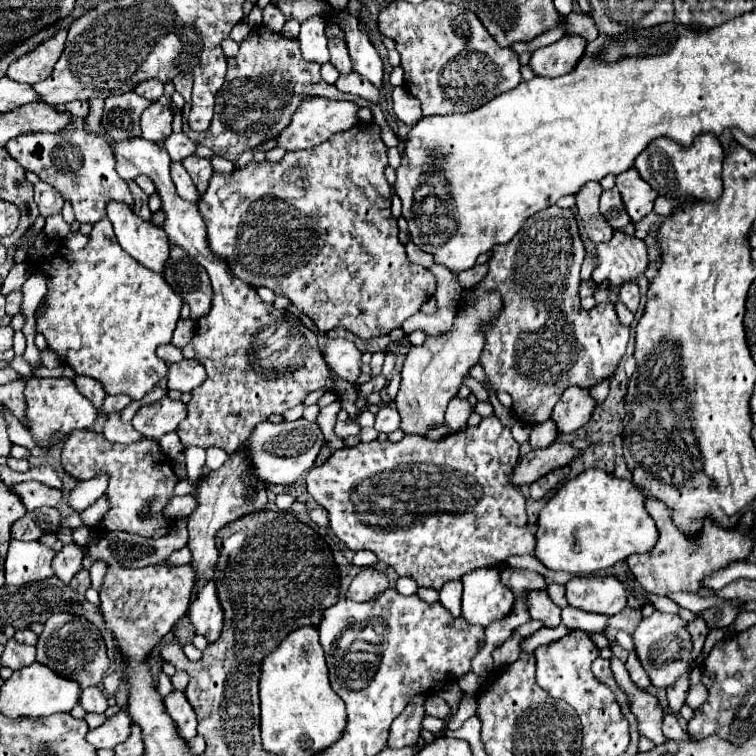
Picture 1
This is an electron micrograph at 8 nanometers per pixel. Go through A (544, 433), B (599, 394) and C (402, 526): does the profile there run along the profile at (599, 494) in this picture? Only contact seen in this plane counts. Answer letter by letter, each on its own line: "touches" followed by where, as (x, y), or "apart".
A: apart
B: apart
C: touches (535, 540)

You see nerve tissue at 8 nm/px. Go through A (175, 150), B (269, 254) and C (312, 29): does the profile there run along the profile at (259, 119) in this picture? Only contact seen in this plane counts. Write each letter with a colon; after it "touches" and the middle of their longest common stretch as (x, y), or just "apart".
A: touches (190, 138)
B: touches (380, 134)
C: touches (304, 57)

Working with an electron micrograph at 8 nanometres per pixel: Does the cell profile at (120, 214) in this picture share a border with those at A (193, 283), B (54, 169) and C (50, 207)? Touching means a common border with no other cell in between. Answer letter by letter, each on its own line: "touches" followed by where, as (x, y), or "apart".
A: touches (167, 259)
B: touches (116, 201)
C: apart

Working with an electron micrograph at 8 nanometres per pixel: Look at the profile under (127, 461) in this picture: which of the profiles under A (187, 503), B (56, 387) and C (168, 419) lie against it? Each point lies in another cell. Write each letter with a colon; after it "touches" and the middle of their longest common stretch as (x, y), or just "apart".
A: touches (164, 509)
B: touches (76, 430)
C: touches (150, 438)

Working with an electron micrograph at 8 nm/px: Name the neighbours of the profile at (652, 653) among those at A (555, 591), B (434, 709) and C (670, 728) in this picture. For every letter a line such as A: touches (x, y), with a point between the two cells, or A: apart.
A: apart
B: apart
C: apart

